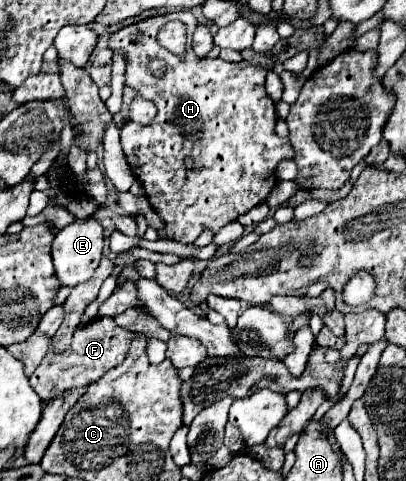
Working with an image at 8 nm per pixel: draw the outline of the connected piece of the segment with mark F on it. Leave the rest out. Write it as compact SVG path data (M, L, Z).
M101 317L97 321L91 321L89 325L75 331L73 345L69 351L55 353L55 351L51 351L53 343L49 345L47 357L37 367L33 377L29 379L31 387L39 393L39 397L43 401L51 401L53 397L61 395L63 391L69 391L69 389L81 387L81 385L89 385L91 381L97 381L103 373L107 373L109 369L113 369L125 361L131 341L133 341L133 333L115 325L115 321L111 317Z

